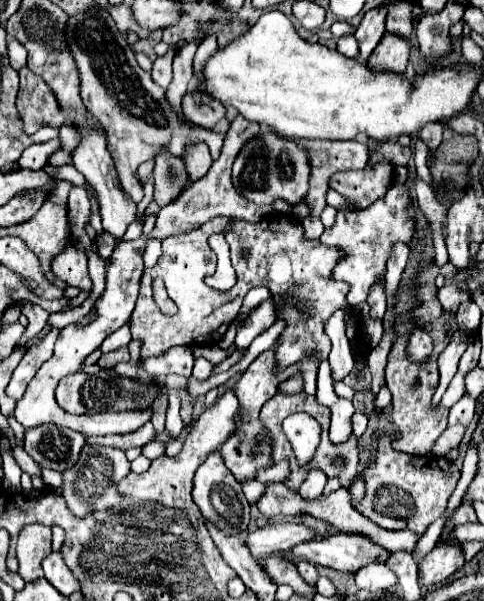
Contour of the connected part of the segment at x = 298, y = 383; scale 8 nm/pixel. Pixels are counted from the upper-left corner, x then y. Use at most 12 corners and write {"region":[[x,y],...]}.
{"region":[[302,373],[282,381],[278,393],[302,393]]}

